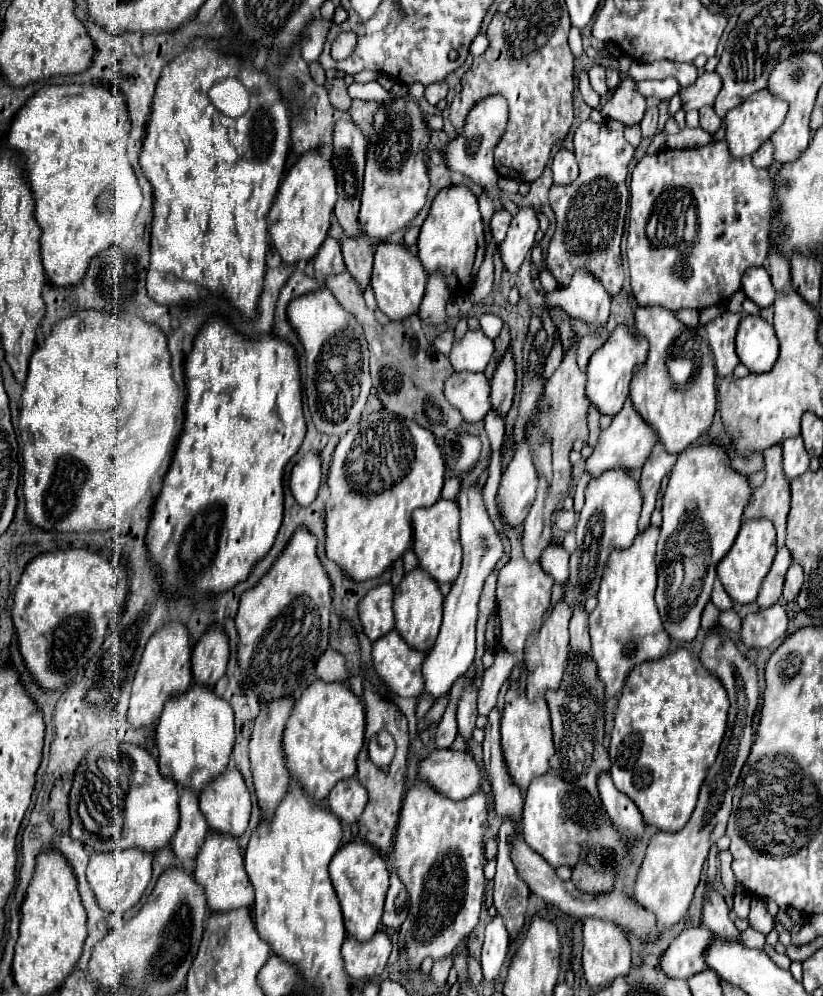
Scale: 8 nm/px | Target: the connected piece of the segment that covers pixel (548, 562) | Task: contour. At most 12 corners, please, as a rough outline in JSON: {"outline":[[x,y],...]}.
{"outline":[[549,544],[541,566],[559,586],[569,578],[569,554]]}

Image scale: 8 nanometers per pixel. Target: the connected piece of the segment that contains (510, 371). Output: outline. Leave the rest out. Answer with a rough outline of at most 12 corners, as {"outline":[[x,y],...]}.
{"outline":[[507,352],[491,380],[491,408],[507,416],[515,392],[515,364]]}

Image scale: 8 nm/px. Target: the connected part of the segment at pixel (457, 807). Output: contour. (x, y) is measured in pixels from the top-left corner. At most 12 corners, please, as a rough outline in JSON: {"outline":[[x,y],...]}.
{"outline":[[415,780],[391,866],[401,974],[477,926],[487,800]]}

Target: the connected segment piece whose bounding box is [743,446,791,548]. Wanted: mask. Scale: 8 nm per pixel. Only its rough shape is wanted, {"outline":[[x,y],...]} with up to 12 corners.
{"outline":[[781,446],[763,452],[765,482],[743,512],[769,518],[777,546],[785,546],[789,482],[781,472]]}

